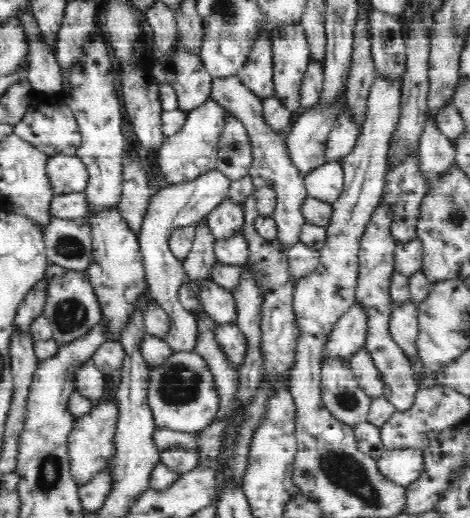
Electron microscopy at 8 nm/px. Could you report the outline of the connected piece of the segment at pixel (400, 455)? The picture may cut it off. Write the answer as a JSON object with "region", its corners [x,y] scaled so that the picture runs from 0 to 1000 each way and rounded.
{"region":[[[896,867],[817,869],[802,886],[809,913],[853,940],[868,940],[896,921],[904,894]]]}

